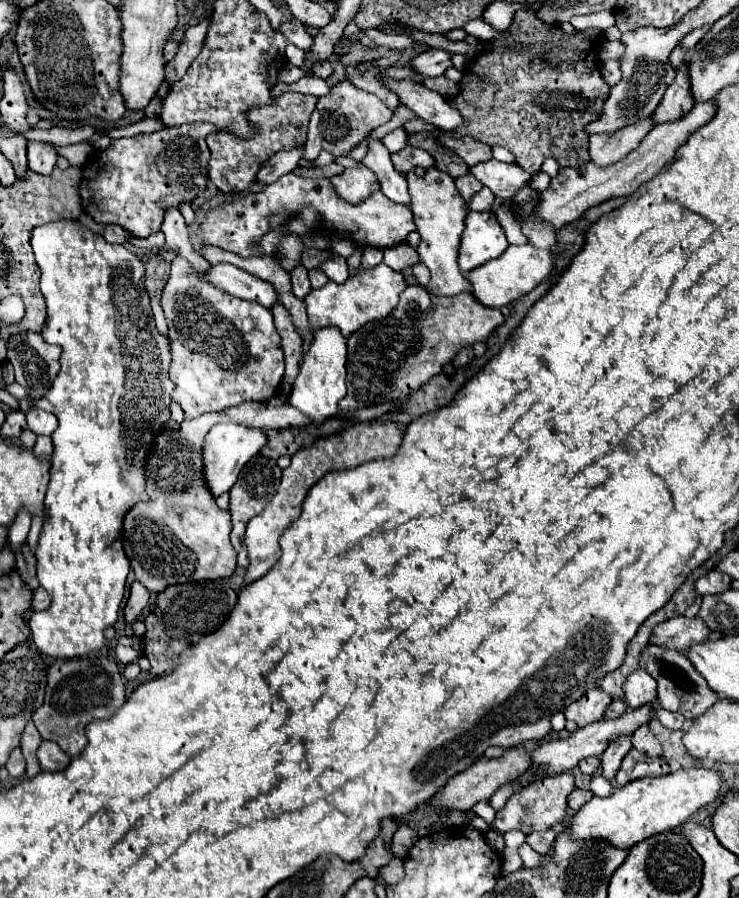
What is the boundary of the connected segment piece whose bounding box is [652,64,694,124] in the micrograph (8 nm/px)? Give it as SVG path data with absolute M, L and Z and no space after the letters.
M684 64L682 68L678 68L674 84L666 90L664 100L660 102L660 106L656 108L652 118L654 118L656 124L676 122L684 114L688 114L688 110L692 110L692 106L694 106L694 100L692 100L692 94L690 94L688 72L686 72L686 64Z

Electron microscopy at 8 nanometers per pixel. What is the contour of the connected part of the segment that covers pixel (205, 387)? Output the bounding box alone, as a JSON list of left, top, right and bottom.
[162,208,284,420]

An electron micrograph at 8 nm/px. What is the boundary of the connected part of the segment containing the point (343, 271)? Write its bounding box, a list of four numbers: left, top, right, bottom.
[322,252,348,284]

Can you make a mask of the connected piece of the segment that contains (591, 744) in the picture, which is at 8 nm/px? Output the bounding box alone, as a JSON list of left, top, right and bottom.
[532,704,656,776]

